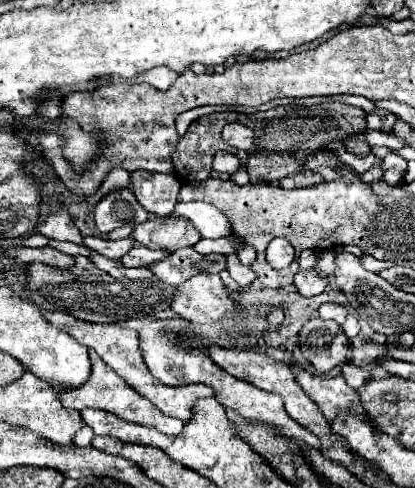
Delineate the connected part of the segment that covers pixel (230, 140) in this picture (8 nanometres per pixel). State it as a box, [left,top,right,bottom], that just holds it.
[222,123,256,151]

